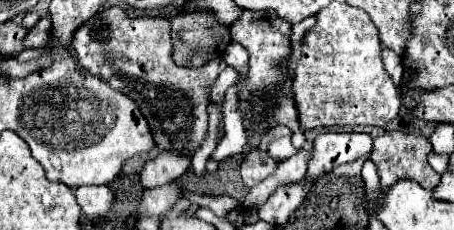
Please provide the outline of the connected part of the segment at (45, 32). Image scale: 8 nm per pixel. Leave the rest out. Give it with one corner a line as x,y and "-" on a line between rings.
43,17
37,21
35,27
31,27
31,33
27,33
27,41
23,41
23,47
25,49
31,49
31,47
45,47
45,41
51,33
51,19
49,17

